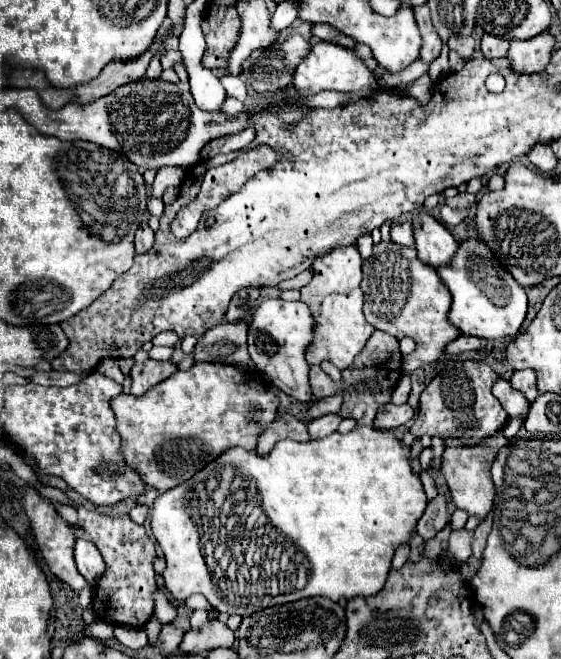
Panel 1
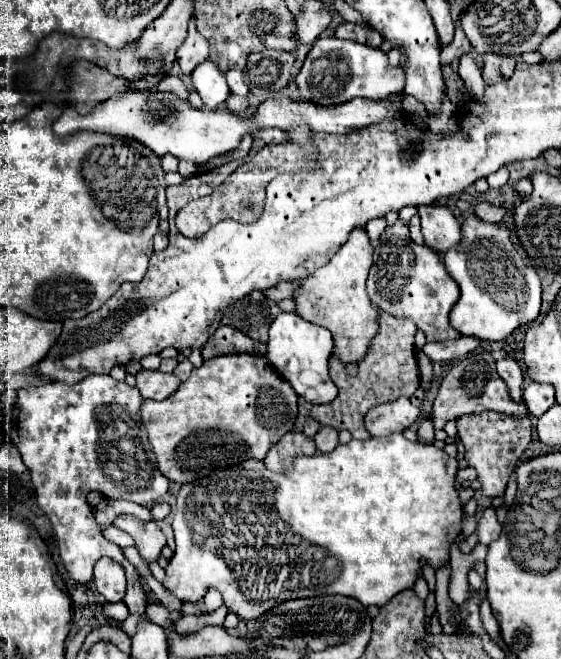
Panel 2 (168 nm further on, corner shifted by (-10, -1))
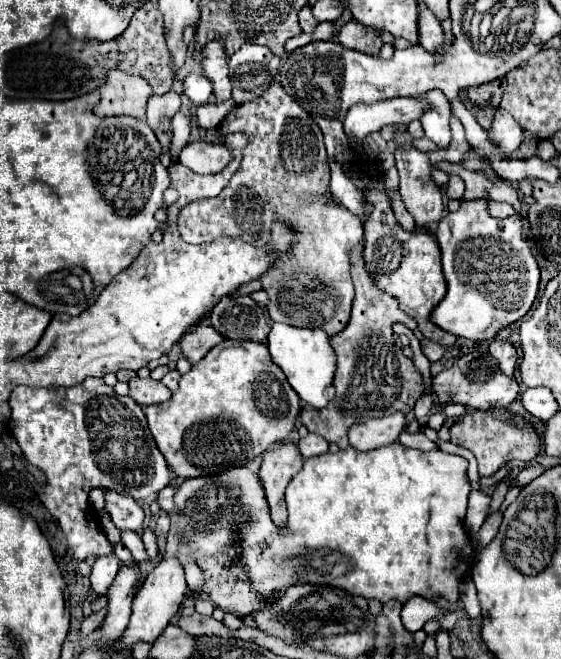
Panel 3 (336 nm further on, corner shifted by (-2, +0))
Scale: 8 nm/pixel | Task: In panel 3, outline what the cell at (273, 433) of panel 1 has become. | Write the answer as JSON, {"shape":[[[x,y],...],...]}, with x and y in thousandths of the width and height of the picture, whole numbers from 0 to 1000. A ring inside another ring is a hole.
{"shape":[[[490,672],[465,693],[462,727],[472,736],[476,763],[483,772],[483,788],[490,797],[504,797],[512,788],[512,772],[504,760],[504,748],[522,721],[529,721],[540,709],[540,693],[526,672]]]}

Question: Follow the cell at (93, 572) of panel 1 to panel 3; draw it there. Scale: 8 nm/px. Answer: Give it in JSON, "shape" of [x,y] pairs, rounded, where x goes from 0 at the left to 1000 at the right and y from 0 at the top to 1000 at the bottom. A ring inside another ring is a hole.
{"shape":[[[205,842],[176,845],[169,857],[162,860],[162,891],[173,903],[191,903],[198,885],[205,882],[205,873],[212,866],[212,848]]]}

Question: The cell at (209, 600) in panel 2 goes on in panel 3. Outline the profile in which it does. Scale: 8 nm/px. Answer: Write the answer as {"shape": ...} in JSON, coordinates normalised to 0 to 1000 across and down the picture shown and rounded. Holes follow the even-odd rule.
{"shape":[[[330,851],[326,863],[330,863],[330,873],[333,873],[337,894],[340,894],[344,900],[362,900],[362,866],[358,866],[351,857],[337,854],[337,851]]]}

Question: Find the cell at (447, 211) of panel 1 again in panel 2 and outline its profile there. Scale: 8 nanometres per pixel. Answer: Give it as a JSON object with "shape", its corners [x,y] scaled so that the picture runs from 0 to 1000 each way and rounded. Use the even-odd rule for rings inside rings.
{"shape":[[[854,307],[847,313],[847,328],[865,334],[865,337],[893,337],[900,331],[904,319],[893,310],[872,310],[872,307]]]}

